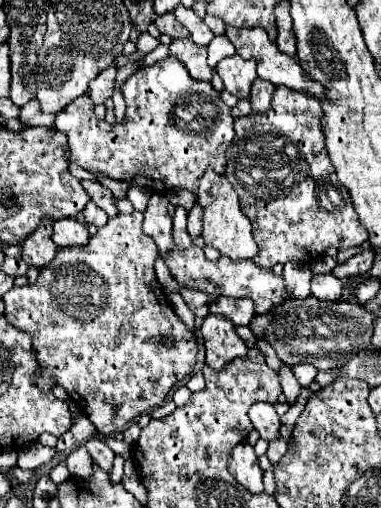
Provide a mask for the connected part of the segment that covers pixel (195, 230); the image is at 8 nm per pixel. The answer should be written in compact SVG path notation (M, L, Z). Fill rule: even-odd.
M198 203L188 211L188 233L192 237L198 237L202 233L202 207Z

